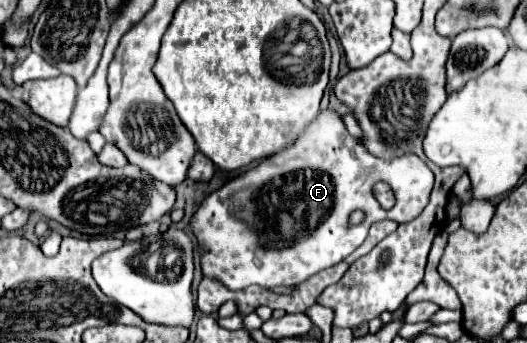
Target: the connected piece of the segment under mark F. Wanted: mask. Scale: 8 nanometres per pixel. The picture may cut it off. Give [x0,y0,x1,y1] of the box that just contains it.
[189,107,433,291]

